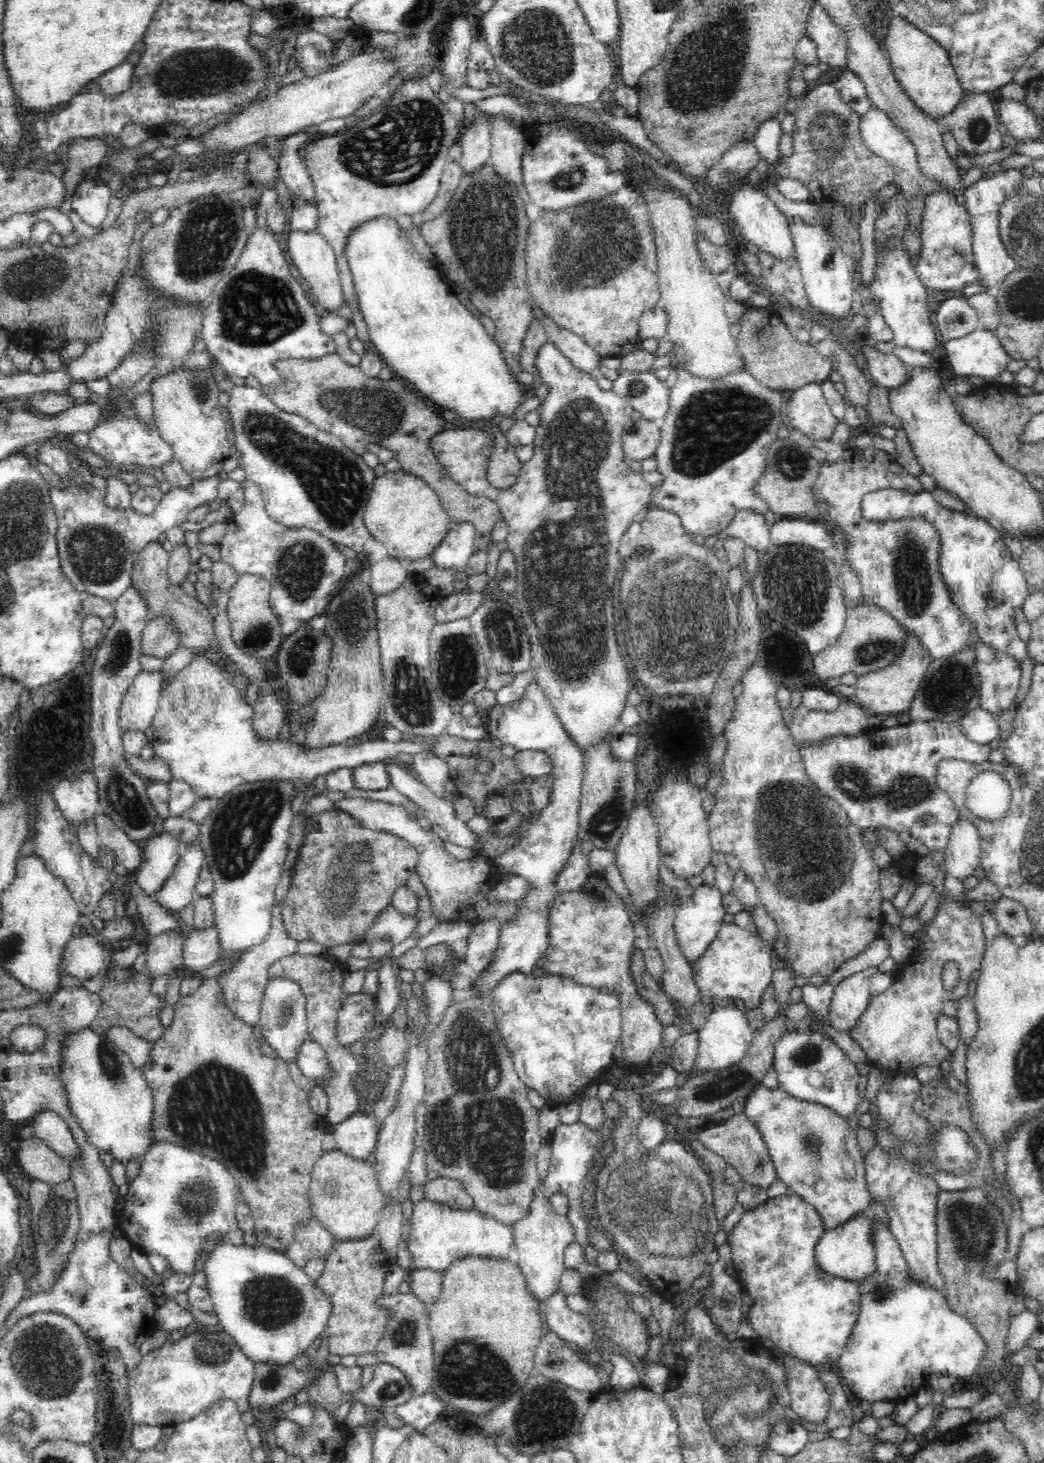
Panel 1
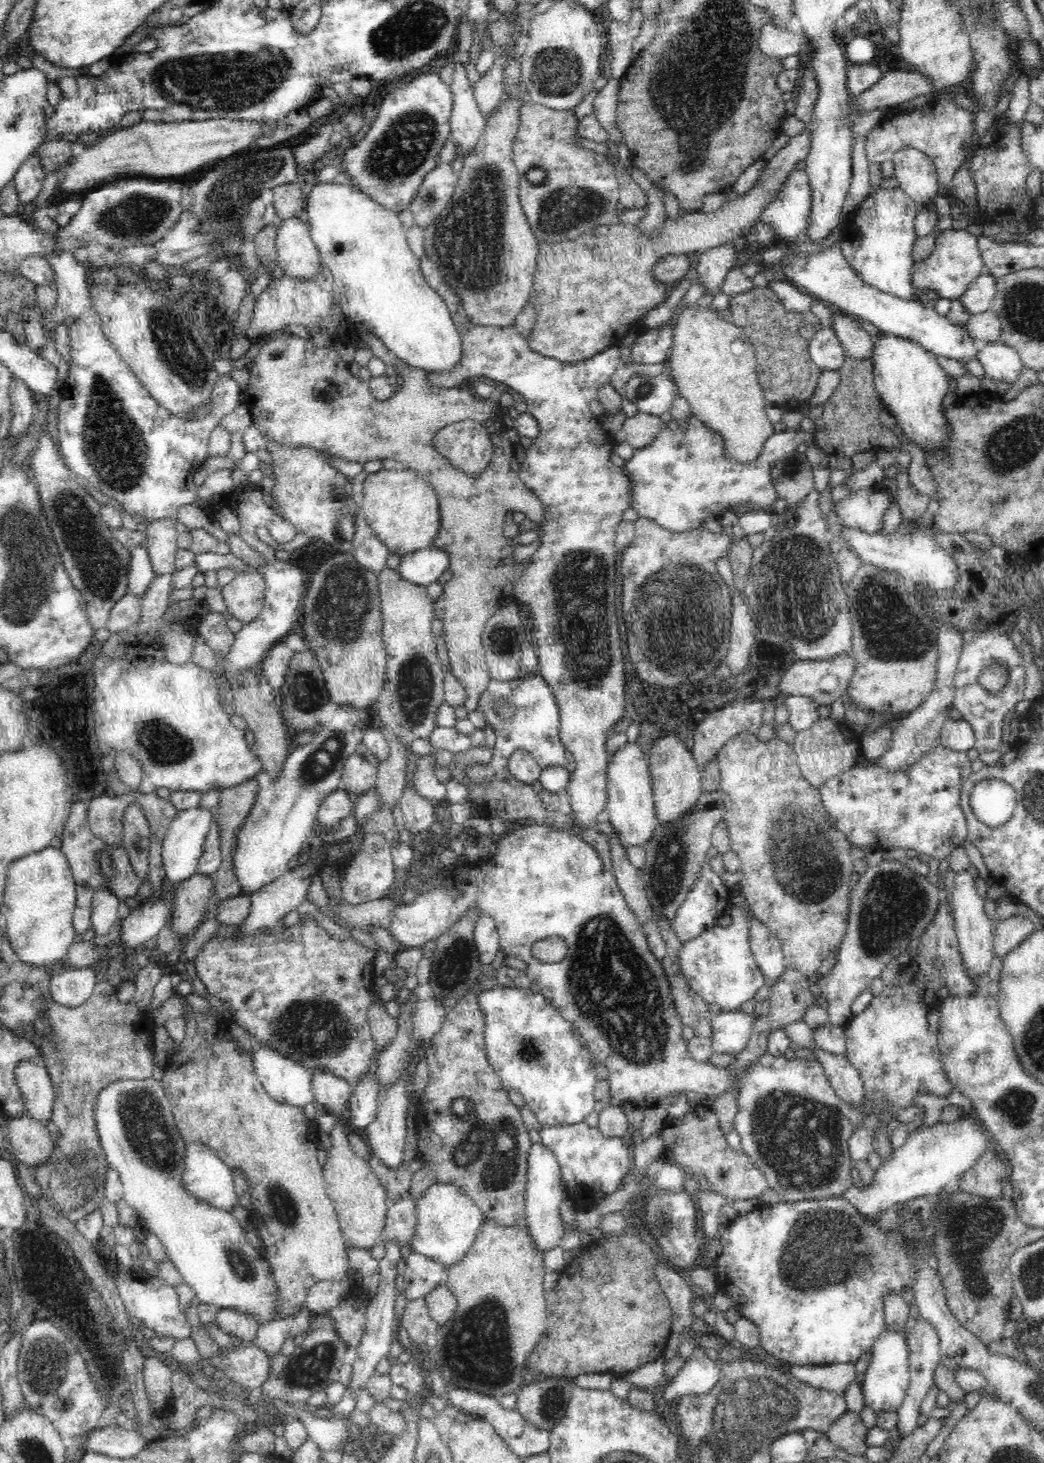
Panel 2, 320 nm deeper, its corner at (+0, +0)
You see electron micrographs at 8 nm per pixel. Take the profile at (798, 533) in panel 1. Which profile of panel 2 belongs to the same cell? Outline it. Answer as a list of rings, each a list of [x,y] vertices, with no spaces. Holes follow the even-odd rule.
[[[903,518],[903,522],[898,526],[896,532],[891,534],[866,534],[862,530],[842,530],[840,538],[841,542],[846,542],[850,546],[850,550],[858,555],[860,560],[868,562],[868,565],[880,566],[887,571],[898,572],[902,578],[906,578],[906,582],[922,582],[922,584],[930,584],[938,594],[950,590],[956,584],[958,578],[958,567],[954,563],[952,556],[948,556],[944,549],[938,546],[938,542],[930,536],[930,528],[924,530],[916,530],[914,534],[910,534],[908,530],[914,526],[914,522],[908,522],[910,518]]]

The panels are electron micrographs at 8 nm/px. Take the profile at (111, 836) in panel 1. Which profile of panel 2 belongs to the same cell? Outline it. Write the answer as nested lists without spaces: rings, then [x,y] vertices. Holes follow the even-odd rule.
[[[126,790],[122,796],[96,796],[89,801],[87,821],[90,830],[107,845],[119,845],[123,833],[123,814],[126,806],[136,802],[137,791]]]

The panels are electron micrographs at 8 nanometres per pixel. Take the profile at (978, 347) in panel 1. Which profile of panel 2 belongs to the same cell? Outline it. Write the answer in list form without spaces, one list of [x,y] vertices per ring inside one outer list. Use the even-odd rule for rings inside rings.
[[[1002,342],[981,344],[975,358],[982,363],[988,377],[996,383],[1008,382],[1013,386],[1024,368],[1018,351]]]

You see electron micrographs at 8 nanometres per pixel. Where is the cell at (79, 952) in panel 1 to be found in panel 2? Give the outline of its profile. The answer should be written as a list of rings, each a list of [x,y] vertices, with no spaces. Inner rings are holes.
[[[94,966],[55,969],[49,977],[49,988],[54,1002],[68,1008],[85,1004],[96,987],[97,972]]]

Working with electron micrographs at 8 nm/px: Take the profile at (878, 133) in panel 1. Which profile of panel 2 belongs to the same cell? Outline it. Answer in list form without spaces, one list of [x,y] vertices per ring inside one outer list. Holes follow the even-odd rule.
[[[917,148],[898,149],[892,156],[894,175],[892,183],[902,189],[914,202],[926,204],[941,191],[937,168],[932,159]]]

